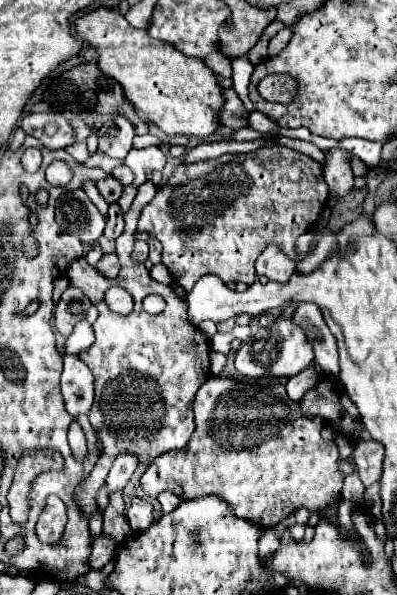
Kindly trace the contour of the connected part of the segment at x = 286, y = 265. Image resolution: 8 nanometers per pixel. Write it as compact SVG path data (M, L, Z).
M274 243L266 247L256 261L258 277L268 277L270 281L286 283L294 271L296 271L296 261L284 255L278 247L274 247Z

